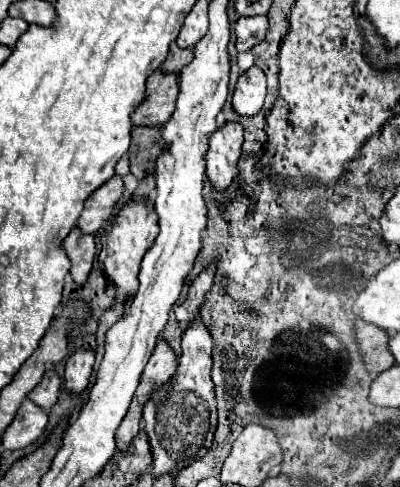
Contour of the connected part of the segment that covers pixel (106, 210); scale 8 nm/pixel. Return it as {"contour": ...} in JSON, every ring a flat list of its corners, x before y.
{"contour":[[114,175,102,187,98,187,86,201,78,217,78,229,82,233,96,233,114,213,114,205,124,191,122,177]]}

